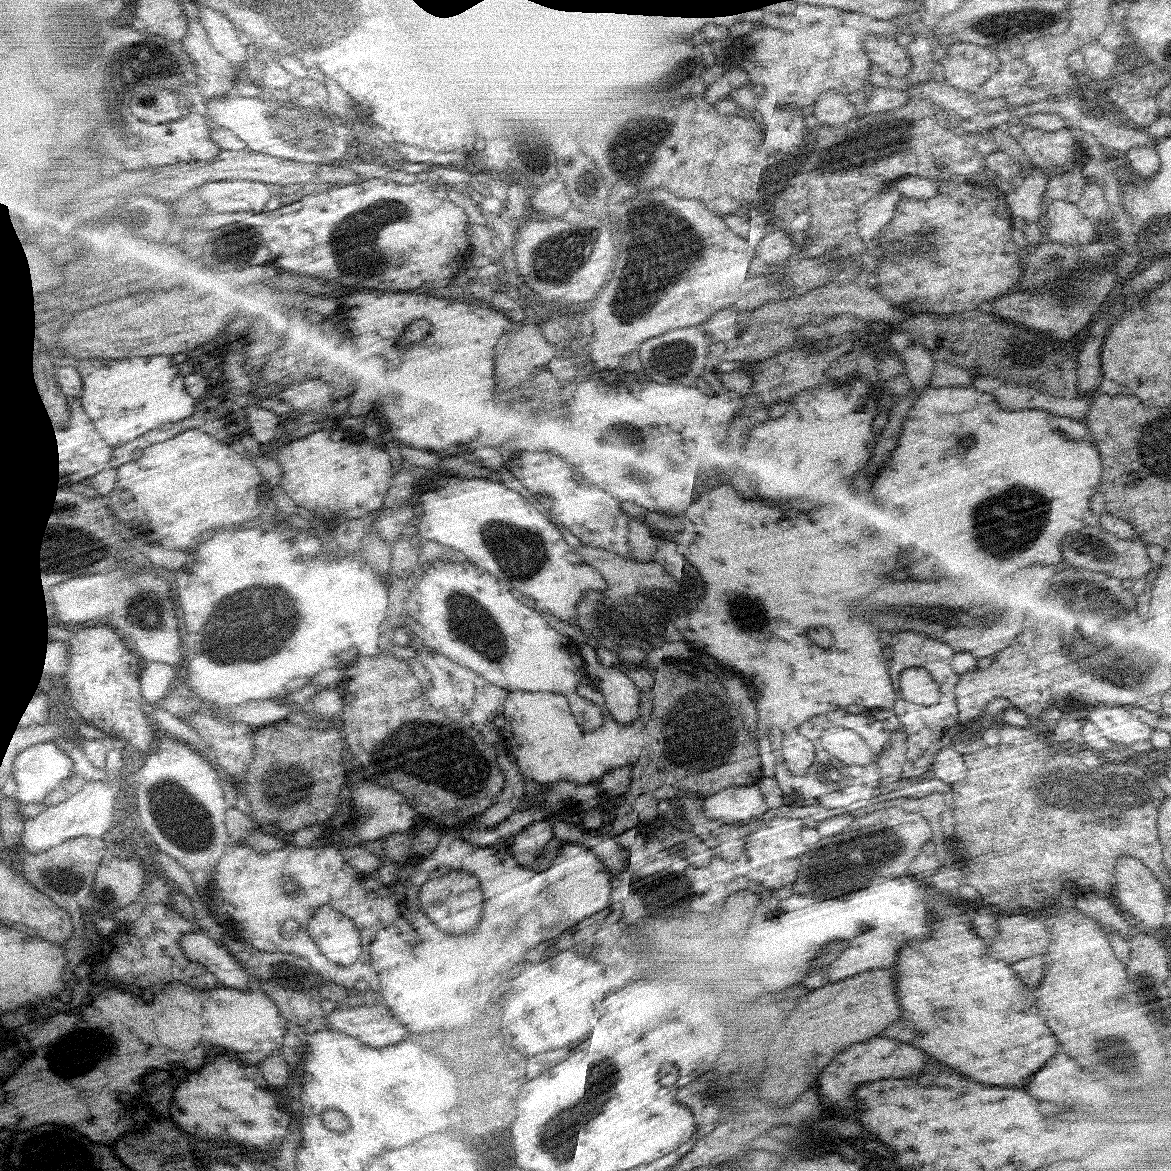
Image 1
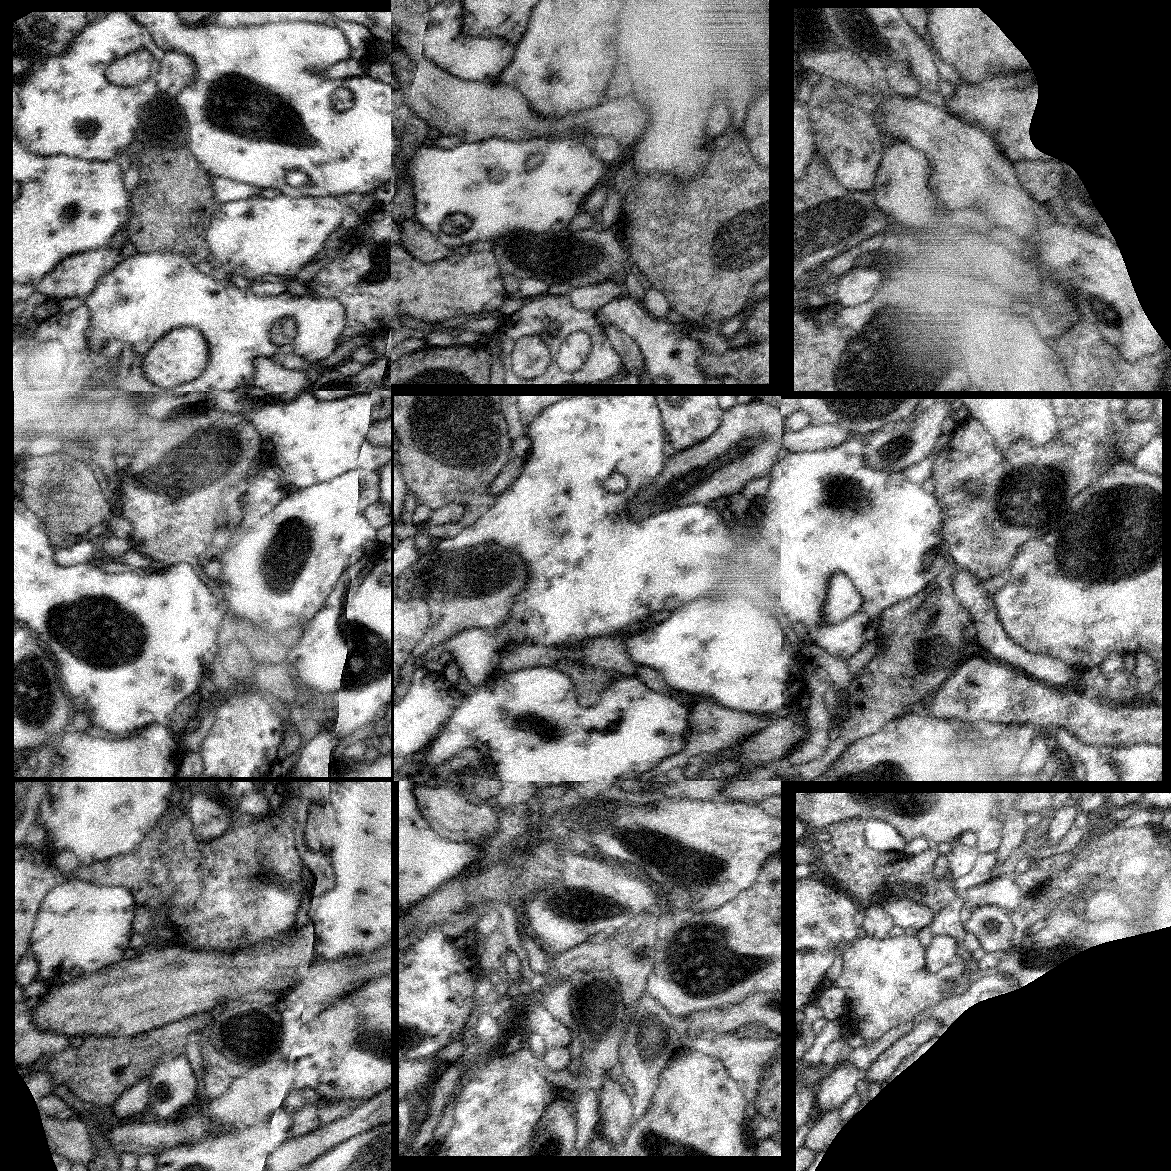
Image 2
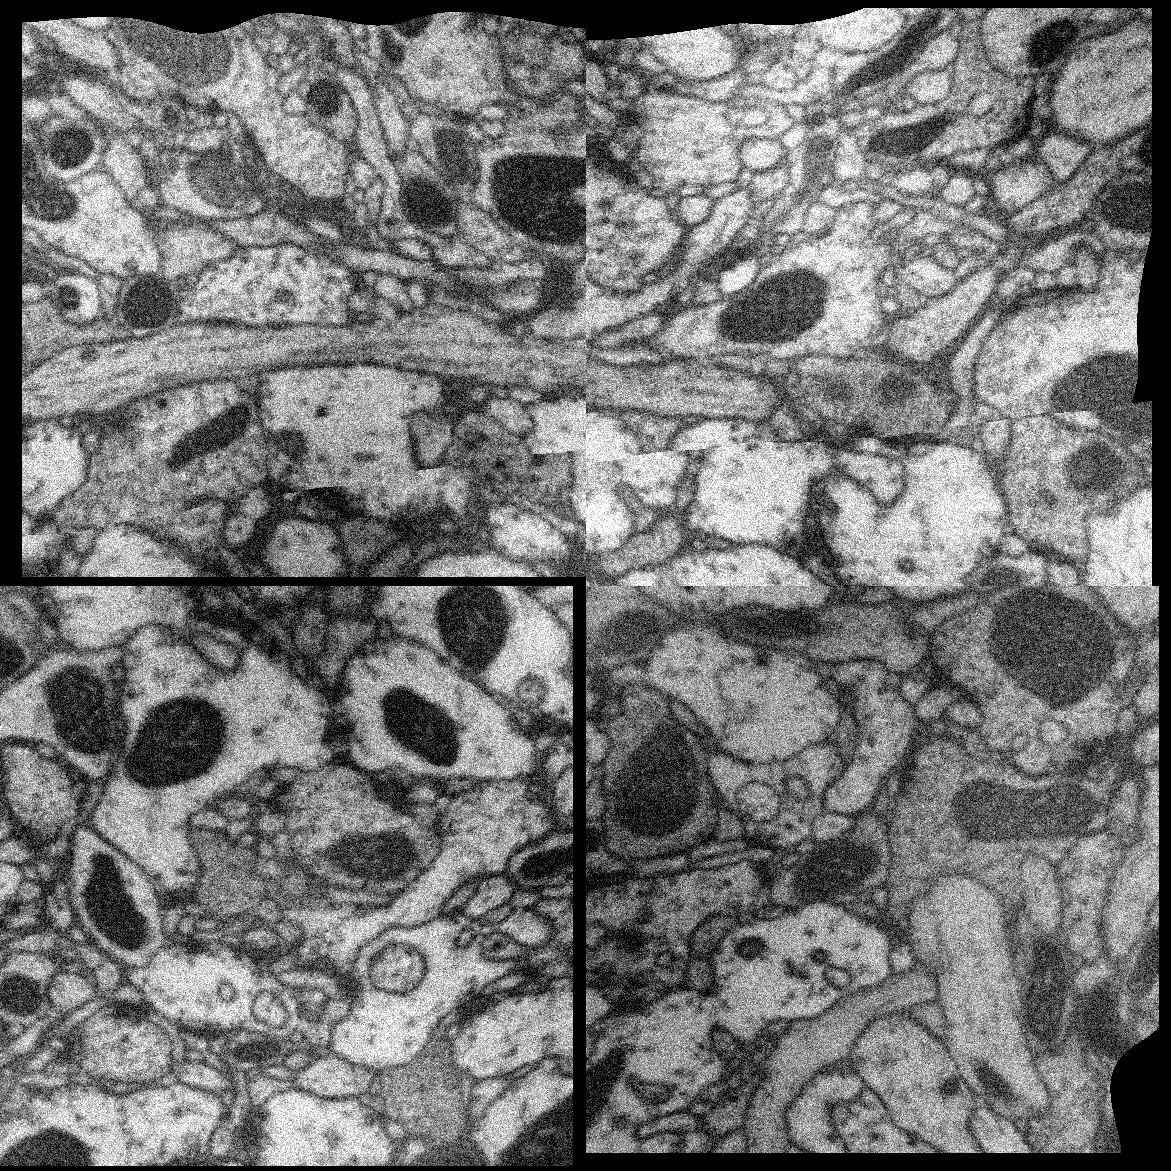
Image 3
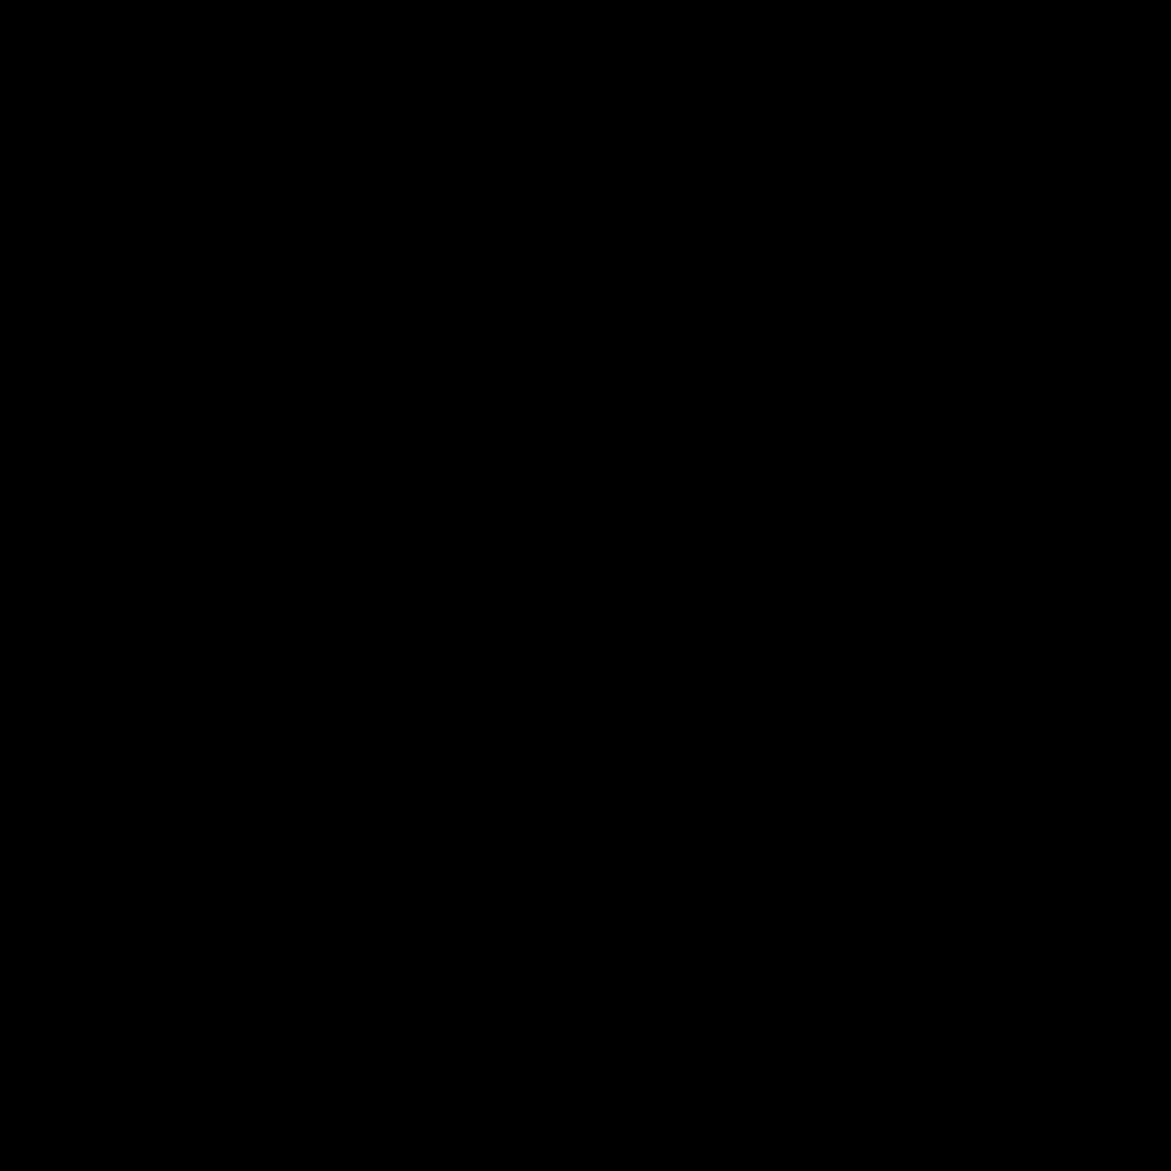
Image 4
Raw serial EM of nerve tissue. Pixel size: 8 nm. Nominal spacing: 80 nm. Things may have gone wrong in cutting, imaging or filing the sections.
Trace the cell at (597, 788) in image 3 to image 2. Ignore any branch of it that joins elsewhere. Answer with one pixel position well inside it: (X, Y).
(384, 430)

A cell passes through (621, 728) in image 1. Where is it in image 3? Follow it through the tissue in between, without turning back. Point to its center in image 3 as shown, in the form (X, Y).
(487, 826)

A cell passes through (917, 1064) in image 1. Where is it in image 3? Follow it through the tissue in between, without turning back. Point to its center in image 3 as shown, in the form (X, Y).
(809, 1122)

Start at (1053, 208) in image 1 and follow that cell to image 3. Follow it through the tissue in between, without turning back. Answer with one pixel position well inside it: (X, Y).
(922, 274)

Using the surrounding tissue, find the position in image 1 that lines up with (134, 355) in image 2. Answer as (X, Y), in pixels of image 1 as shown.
(420, 920)

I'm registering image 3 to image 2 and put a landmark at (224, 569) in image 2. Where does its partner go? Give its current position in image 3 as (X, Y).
(351, 744)

